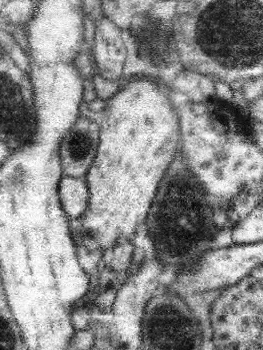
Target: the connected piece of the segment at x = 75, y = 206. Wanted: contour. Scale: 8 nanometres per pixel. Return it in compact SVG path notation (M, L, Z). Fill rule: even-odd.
M64 176L60 193L63 205L72 220L82 219L91 207L91 187L86 178Z

